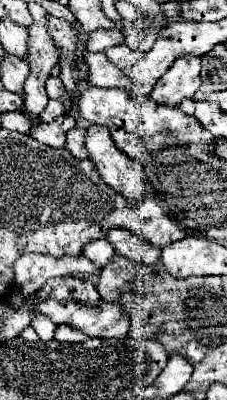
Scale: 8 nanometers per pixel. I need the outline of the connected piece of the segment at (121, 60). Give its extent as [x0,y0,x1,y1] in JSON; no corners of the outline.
[103,44,143,68]

